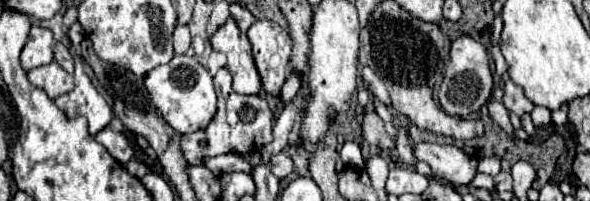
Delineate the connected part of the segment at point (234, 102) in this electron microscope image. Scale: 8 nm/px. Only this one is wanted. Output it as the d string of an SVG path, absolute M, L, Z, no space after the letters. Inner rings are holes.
M220 68L218 74L214 76L214 86L218 94L218 110L212 118L212 122L198 132L184 134L180 140L180 150L188 164L202 164L204 156L218 156L218 154L228 154L230 150L236 152L254 152L256 148L262 148L272 142L272 128L274 128L274 116L268 108L268 102L260 94L250 94L242 96L232 90L232 80L230 72L226 68ZM200 142L206 142L206 146L200 146Z

